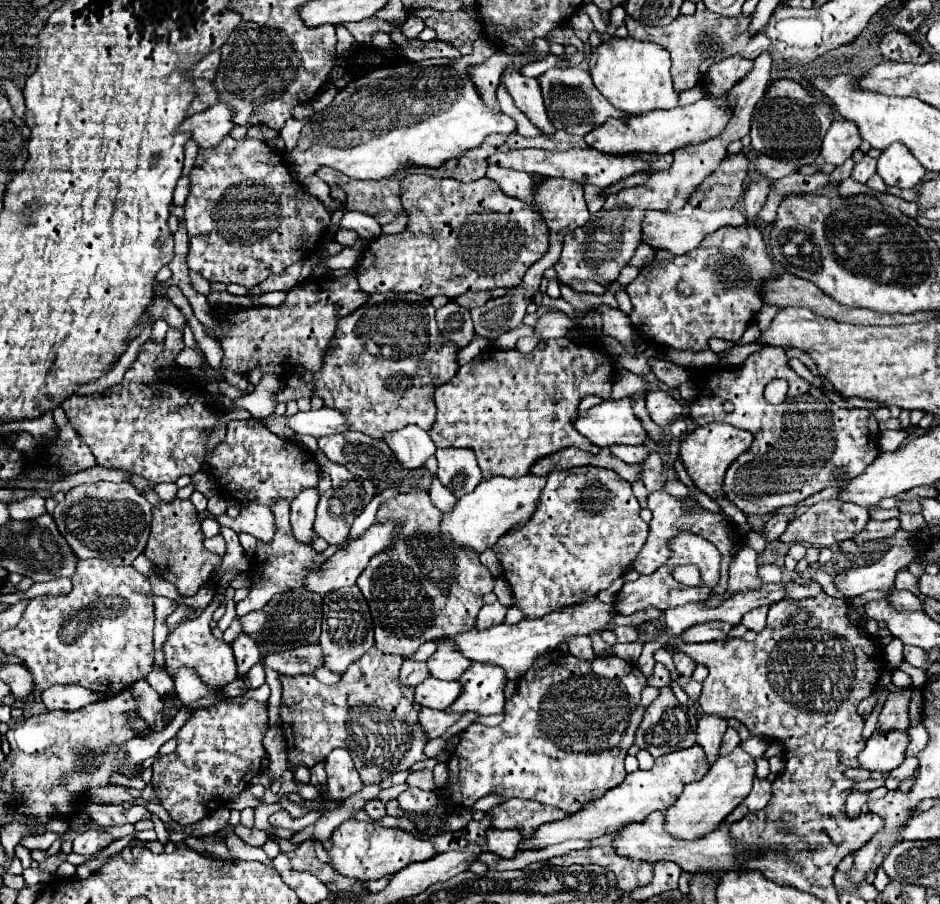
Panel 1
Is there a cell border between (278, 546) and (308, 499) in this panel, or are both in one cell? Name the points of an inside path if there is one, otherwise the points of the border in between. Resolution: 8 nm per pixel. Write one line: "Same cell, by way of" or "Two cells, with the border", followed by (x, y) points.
Two cells, with the border (291, 501), (291, 512), (289, 513), (289, 521), (292, 525), (293, 535), (296, 537), (296, 540), (300, 540), (301, 543), (311, 543)

